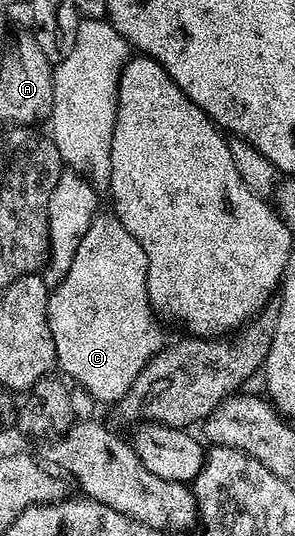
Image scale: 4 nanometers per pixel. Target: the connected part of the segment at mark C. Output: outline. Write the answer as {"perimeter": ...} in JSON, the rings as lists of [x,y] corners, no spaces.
{"perimeter":[[[99,211],[87,227],[83,243],[72,250],[70,257],[65,278],[54,284],[49,294],[56,368],[62,369],[60,372],[70,382],[77,381],[73,383],[87,390],[94,402],[119,403],[143,367],[167,344],[162,322],[149,302],[147,251],[123,227],[116,213]]]}

